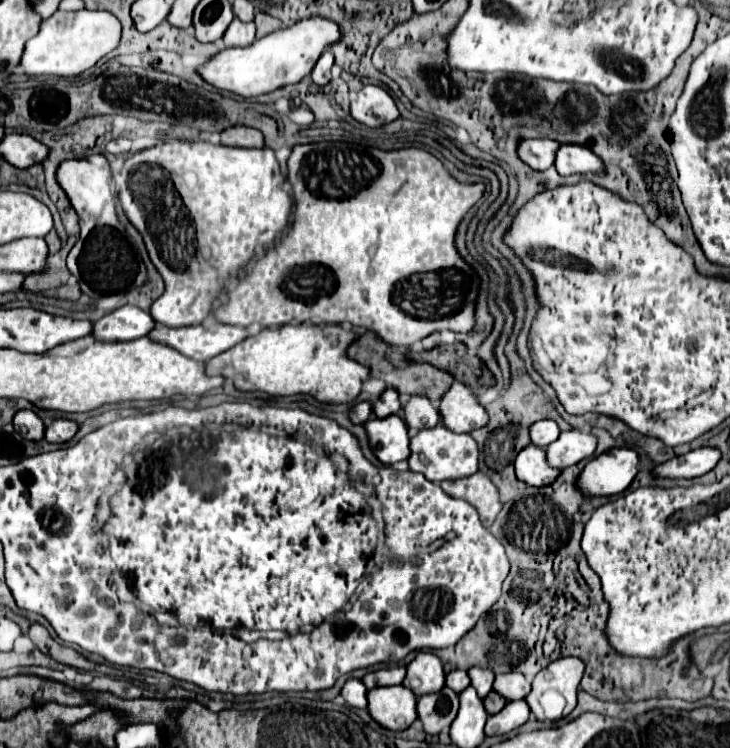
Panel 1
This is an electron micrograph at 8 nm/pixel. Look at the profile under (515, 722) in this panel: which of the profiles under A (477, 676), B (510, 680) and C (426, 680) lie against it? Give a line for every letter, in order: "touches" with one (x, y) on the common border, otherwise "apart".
A: apart
B: touches (515, 700)
C: apart

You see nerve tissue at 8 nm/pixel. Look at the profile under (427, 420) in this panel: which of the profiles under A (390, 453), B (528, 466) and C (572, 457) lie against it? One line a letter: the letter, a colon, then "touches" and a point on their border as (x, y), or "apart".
A: touches (404, 420)
B: apart
C: apart

